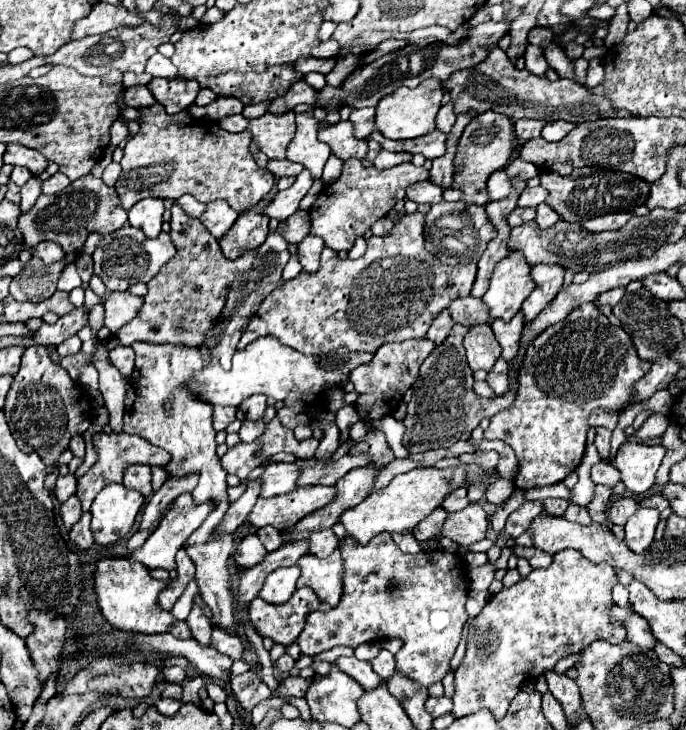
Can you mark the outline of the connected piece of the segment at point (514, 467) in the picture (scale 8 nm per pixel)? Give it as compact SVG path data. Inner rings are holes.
M482 438L480 442L470 440L470 444L476 450L496 450L500 454L500 462L498 462L496 470L502 474L502 478L512 480L516 476L516 472L518 472L518 460L516 460L516 454L512 452L512 448L508 444L504 444L502 440L486 440L486 438Z

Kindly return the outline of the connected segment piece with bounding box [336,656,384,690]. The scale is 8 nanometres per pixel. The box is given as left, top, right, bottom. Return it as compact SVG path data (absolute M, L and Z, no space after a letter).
M342 656L342 658L336 660L336 664L338 664L338 668L342 668L342 672L346 672L354 680L358 680L358 684L364 690L374 690L374 688L378 688L384 682L384 678L380 678L372 670L372 664L370 662L362 662L362 660L354 658L354 656L350 656L350 658L344 658Z

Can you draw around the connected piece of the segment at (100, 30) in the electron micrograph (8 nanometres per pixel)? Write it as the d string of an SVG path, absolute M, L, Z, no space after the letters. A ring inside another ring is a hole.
M96 4L96 8L92 8L92 12L78 20L74 24L74 32L72 32L72 40L84 38L88 34L106 34L108 30L116 28L116 26L136 26L142 24L144 20L136 14L130 14L124 6L112 6L112 4Z

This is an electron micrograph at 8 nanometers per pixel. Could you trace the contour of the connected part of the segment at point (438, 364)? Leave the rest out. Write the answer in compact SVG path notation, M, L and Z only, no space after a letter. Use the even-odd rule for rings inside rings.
M454 324L444 344L440 344L420 366L420 376L412 384L412 398L408 402L408 416L404 420L408 428L404 434L404 446L410 454L448 448L458 440L468 440L482 418L490 418L492 414L500 412L500 408L508 408L508 404L514 400L512 388L504 396L494 396L492 400L476 396L474 376L464 360L466 350L462 346L462 338L466 332L468 328Z

